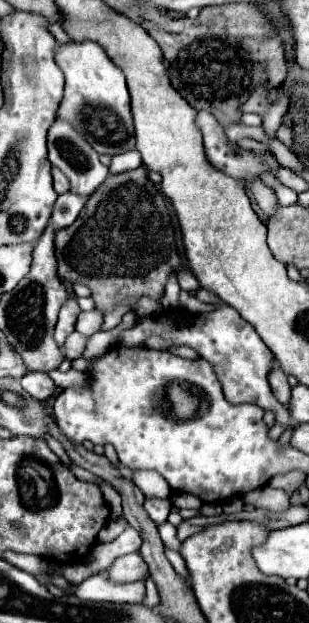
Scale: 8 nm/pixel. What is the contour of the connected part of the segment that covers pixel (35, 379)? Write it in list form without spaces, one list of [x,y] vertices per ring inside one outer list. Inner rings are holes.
[[[29,371],[23,379],[21,379],[21,387],[35,399],[45,401],[47,397],[51,397],[55,393],[55,383],[51,381],[51,377],[47,373],[41,371]],[[45,395],[45,397],[43,397]]]

